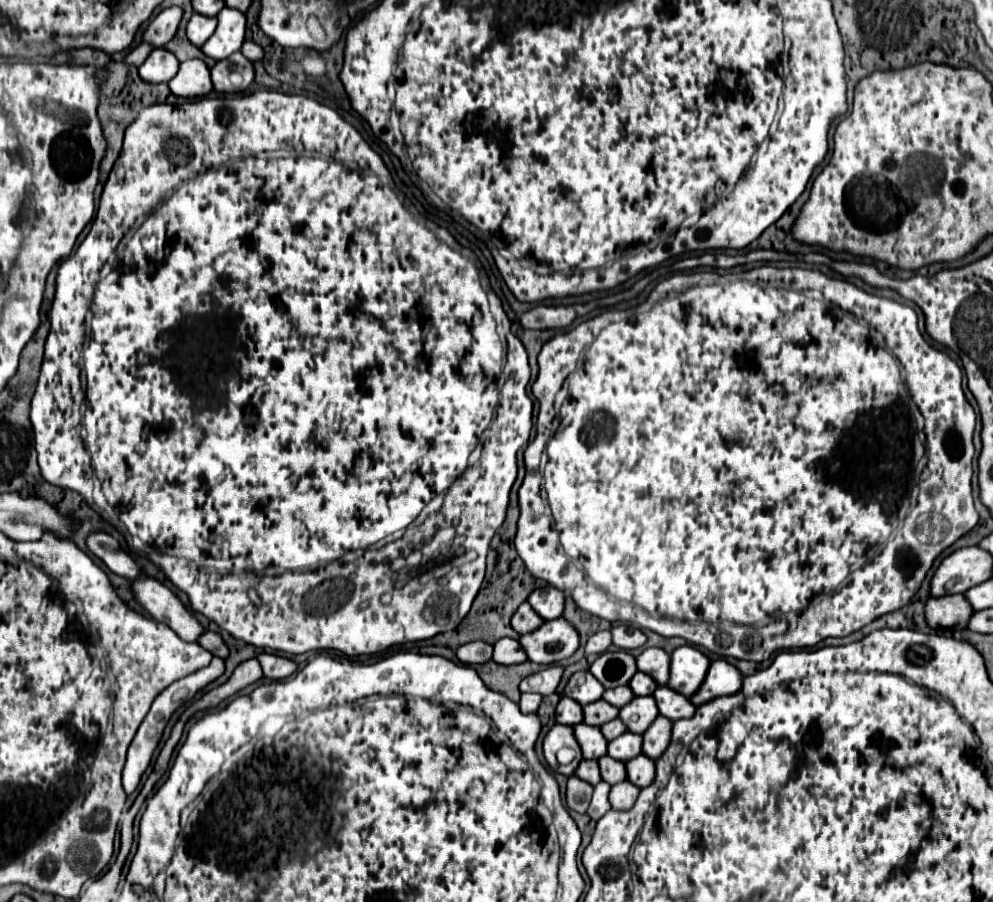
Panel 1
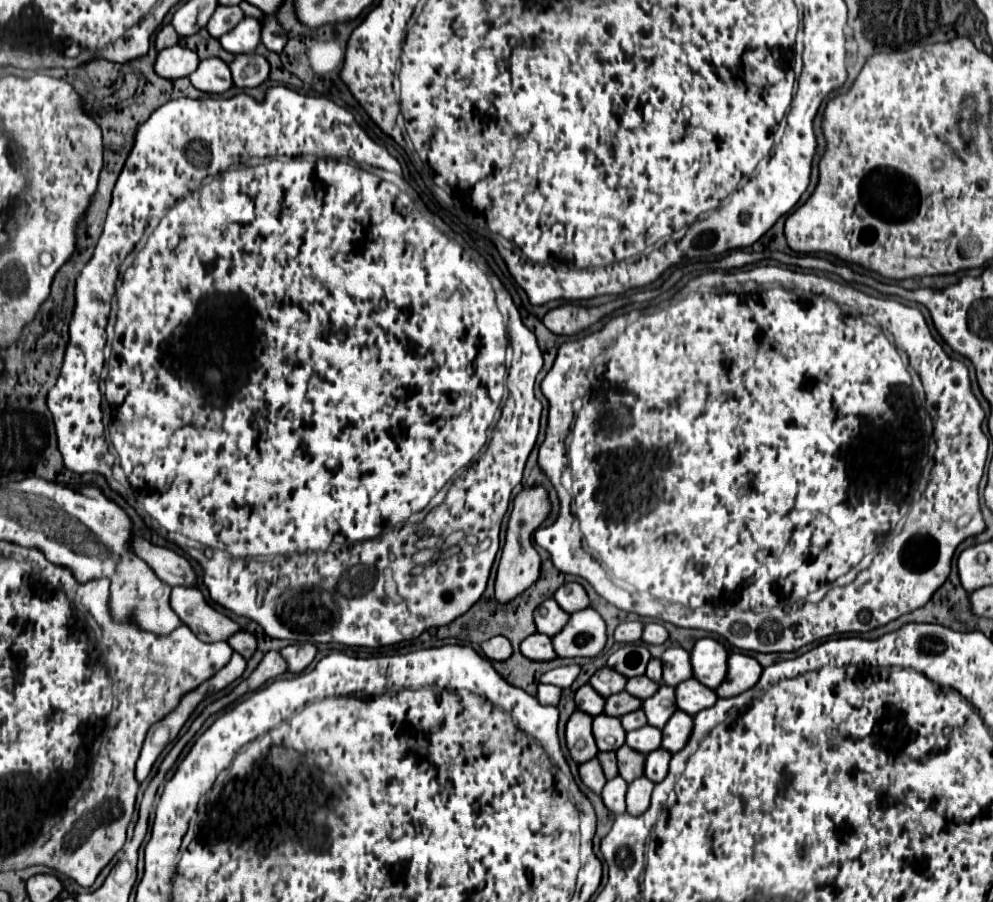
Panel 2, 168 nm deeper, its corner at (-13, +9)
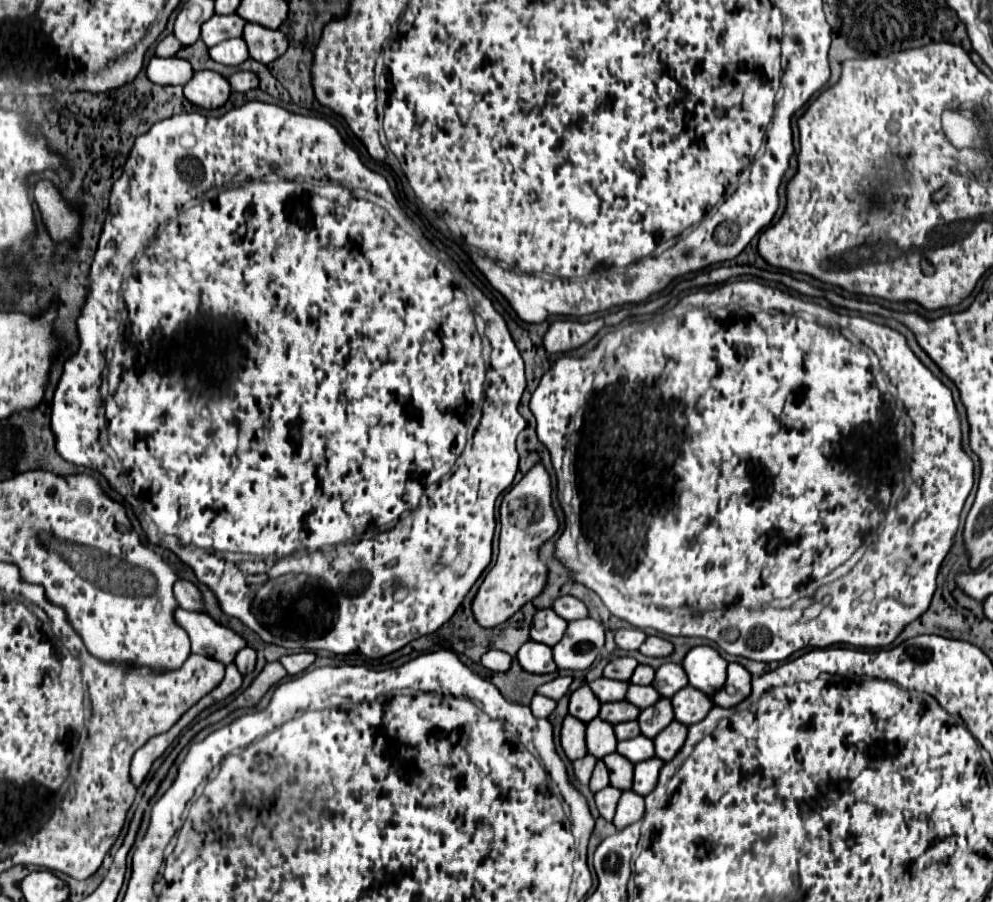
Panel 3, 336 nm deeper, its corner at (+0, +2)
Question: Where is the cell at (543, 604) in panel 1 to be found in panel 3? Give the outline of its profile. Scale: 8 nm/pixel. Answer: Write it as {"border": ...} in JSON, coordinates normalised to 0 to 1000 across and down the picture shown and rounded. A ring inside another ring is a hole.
{"border":[[[565,661],[557,667],[555,672],[567,687],[575,690],[575,687],[583,687],[583,685],[589,685],[591,683],[591,672],[581,665],[579,661]]]}

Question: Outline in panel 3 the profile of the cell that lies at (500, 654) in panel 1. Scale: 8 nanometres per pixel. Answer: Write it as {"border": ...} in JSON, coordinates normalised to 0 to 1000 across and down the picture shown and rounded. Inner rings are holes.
{"border":[[[529,712],[523,723],[521,723],[521,732],[525,736],[527,743],[537,745],[537,747],[551,747],[561,743],[559,734],[555,732],[555,718],[543,712]]]}

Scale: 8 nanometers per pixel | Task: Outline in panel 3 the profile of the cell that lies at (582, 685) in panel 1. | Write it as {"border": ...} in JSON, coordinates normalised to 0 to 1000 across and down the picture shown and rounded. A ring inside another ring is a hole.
{"border":[[[601,752],[601,754],[593,756],[593,763],[603,774],[603,778],[629,776],[631,761],[633,761],[631,756],[621,756],[621,754],[613,754],[613,752]]]}

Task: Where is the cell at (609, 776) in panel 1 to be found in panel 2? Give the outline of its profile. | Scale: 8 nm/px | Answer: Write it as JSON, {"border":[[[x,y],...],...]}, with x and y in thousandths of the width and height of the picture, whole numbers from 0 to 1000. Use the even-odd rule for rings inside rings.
{"border":[[[626,826],[622,833],[622,853],[624,853],[624,861],[628,861],[632,868],[636,868],[638,864],[649,859],[649,844],[651,837],[634,830],[632,826]]]}

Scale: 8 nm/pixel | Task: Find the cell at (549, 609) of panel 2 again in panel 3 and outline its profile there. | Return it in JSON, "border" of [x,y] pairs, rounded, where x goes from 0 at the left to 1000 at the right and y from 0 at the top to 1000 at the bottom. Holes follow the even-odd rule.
{"border":[[[547,674],[537,683],[535,710],[551,716],[559,716],[569,698],[571,698],[571,690],[563,685],[555,674]]]}

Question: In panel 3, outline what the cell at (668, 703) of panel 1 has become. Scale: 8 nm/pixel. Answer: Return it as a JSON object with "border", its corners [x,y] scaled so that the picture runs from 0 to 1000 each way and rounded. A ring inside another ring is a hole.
{"border":[[[690,761],[686,763],[678,774],[678,789],[680,789],[680,798],[696,805],[704,798],[708,798],[712,794],[712,789],[718,785],[718,778],[714,772],[710,772],[708,767],[700,765],[698,761]]]}

